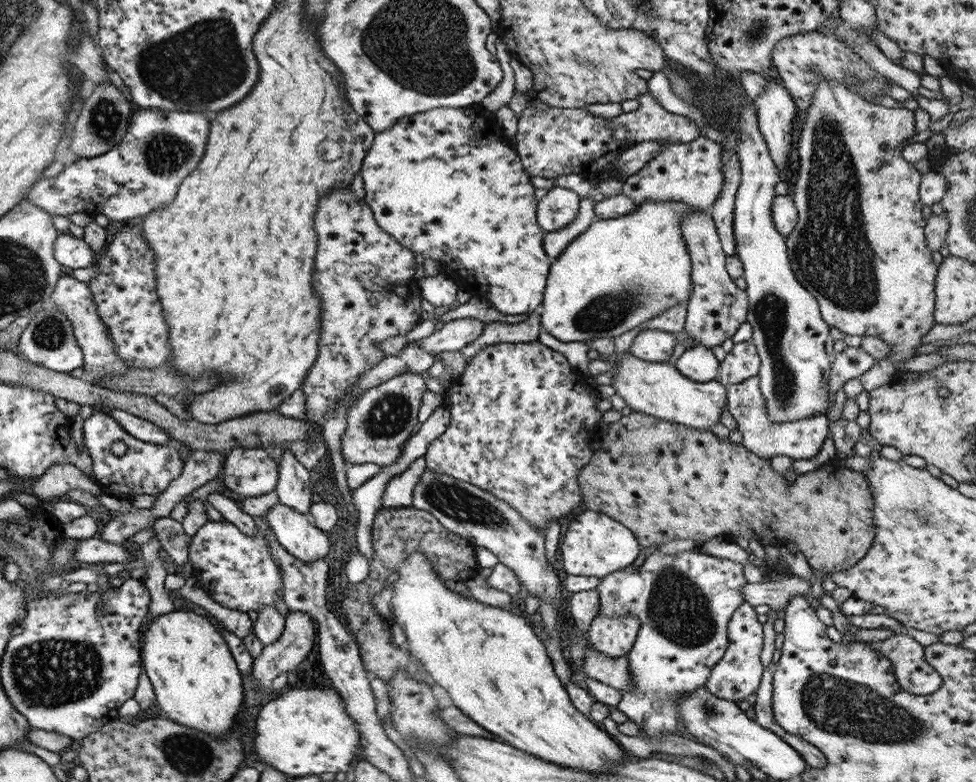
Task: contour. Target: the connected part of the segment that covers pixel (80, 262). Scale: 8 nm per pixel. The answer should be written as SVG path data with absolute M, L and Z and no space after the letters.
M59 235L52 247L54 259L65 268L85 268L97 257L82 239L71 235Z

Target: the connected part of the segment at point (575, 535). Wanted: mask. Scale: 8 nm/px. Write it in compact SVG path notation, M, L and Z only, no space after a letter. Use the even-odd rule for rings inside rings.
M589 510L577 514L563 532L559 546L563 570L571 576L602 578L616 570L627 568L639 554L640 545L635 535L625 526L605 514Z

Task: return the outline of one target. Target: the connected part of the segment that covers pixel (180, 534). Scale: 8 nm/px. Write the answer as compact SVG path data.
M170 517L155 518L152 530L160 546L171 557L175 565L181 567L188 561L190 536L183 532L179 522L175 522Z

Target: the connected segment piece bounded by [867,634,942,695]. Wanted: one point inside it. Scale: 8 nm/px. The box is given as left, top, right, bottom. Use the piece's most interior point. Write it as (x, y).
(907, 657)

